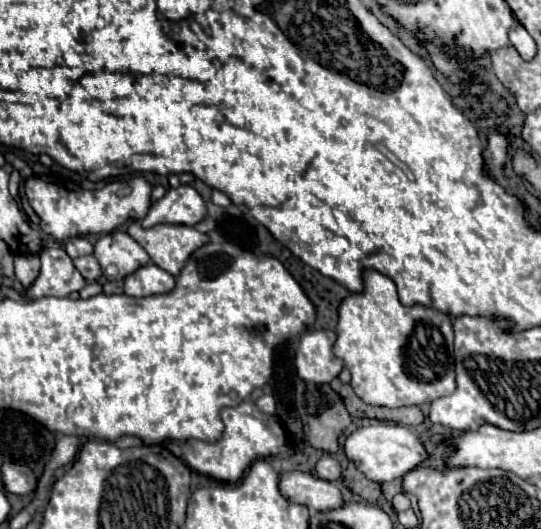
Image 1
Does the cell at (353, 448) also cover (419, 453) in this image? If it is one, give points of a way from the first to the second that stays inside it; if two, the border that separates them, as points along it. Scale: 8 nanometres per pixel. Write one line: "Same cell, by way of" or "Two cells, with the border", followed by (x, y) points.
Same cell, by way of (386, 447)

